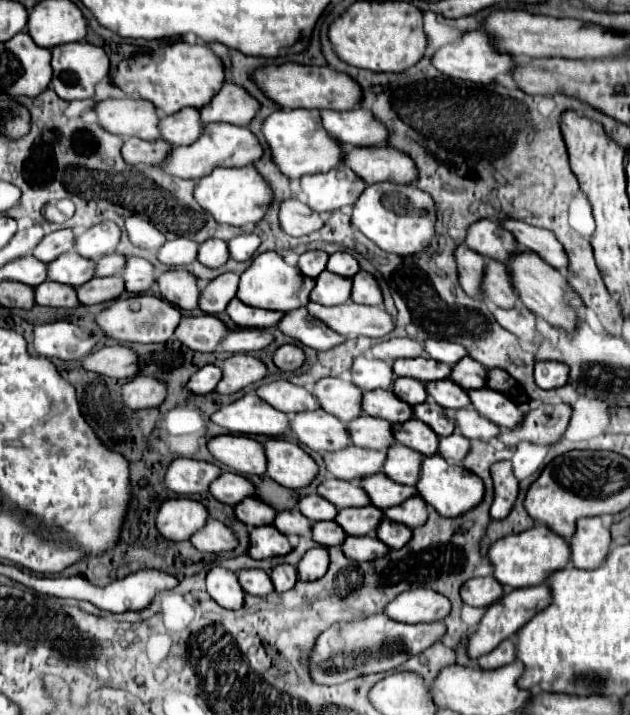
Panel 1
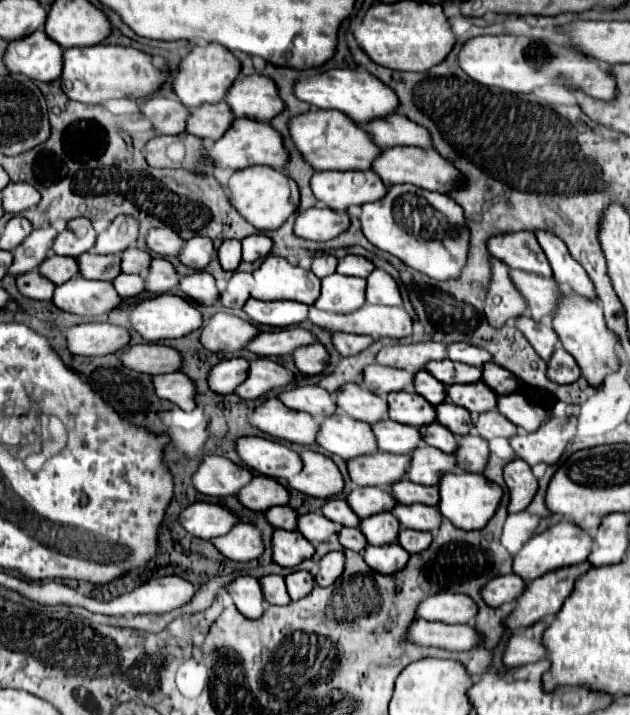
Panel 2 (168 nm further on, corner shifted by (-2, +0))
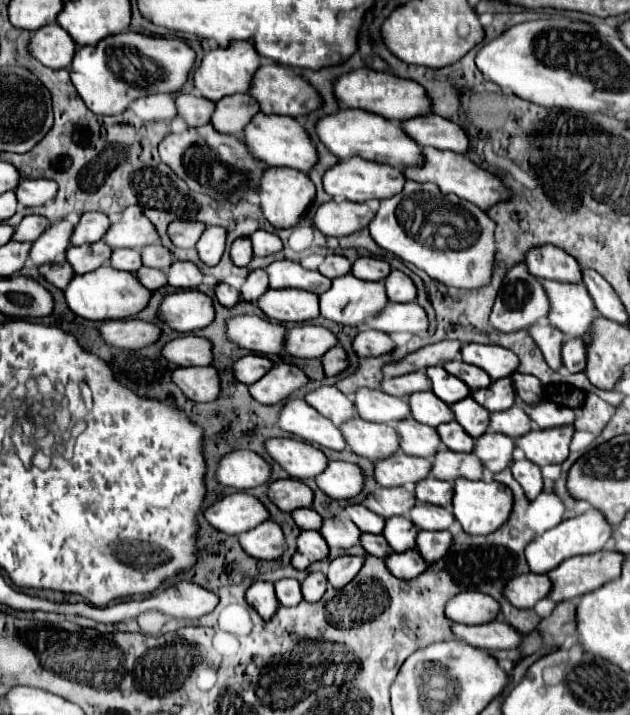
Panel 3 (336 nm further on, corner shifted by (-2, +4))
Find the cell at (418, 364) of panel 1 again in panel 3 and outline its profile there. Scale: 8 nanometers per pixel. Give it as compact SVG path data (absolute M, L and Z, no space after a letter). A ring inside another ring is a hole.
M463 361L445 363L445 371L455 375L457 379L465 381L471 389L485 389L491 385L491 379L489 379L489 375L485 375L485 371L469 365L469 363L463 363Z

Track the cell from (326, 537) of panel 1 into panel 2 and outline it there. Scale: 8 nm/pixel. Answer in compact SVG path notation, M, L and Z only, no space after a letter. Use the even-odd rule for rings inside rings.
M341 527L337 531L337 537L339 537L339 543L345 547L345 549L353 549L357 553L361 553L367 545L363 533L359 529L353 529L353 527Z

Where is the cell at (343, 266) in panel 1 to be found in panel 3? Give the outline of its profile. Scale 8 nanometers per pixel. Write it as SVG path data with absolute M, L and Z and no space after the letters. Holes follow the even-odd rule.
M361 257L353 263L351 269L351 273L363 281L383 281L385 275L389 275L389 271L391 271L389 263L375 257Z

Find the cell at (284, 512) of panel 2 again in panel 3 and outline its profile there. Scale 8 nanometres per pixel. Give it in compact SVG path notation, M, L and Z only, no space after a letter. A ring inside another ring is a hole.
M297 509L293 511L293 519L301 529L313 529L313 531L319 531L323 523L323 517L313 509Z

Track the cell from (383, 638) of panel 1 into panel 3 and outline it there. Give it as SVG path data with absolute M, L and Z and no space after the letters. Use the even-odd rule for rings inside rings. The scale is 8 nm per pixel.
M491 621L485 625L453 625L455 635L479 649L501 651L501 649L517 649L523 641L523 633L511 627L505 621Z

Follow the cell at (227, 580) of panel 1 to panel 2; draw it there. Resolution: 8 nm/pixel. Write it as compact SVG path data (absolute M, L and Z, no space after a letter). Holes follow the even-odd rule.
M241 575L227 585L227 593L231 595L235 607L249 619L257 619L263 615L263 593L259 579Z

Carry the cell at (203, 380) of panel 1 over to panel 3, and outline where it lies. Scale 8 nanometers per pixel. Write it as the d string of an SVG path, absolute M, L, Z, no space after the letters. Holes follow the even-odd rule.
M247 355L247 357L241 357L233 369L235 369L235 377L241 381L241 383L255 383L259 381L269 369L273 369L273 361L269 361L269 357L265 355Z

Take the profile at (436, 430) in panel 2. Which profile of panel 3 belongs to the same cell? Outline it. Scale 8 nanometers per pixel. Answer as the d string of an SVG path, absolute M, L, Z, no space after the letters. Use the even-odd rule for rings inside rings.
M453 421L453 423L445 423L445 425L439 425L437 427L439 435L441 435L441 441L451 449L451 451L463 451L463 453L469 453L473 451L473 437L471 435L465 435L465 429Z

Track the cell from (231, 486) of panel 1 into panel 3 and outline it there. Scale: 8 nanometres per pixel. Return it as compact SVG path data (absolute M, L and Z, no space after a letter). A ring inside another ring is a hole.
M279 479L269 483L269 499L279 509L293 513L295 509L313 505L313 491L299 479Z

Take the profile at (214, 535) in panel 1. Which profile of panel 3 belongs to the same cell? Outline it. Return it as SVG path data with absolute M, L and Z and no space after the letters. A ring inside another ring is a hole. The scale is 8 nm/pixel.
M263 521L251 531L239 535L241 547L255 559L279 559L285 553L285 537L275 521Z

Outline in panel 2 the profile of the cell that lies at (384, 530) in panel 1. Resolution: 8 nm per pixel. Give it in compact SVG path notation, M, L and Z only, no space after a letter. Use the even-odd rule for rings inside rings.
M401 529L397 543L399 543L407 553L413 555L413 553L419 553L419 551L423 551L423 549L429 547L429 543L431 543L431 533L427 533L427 531Z

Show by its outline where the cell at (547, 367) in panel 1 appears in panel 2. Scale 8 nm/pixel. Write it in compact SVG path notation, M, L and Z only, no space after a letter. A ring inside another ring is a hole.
M557 349L553 351L547 363L547 375L549 375L549 381L557 385L567 385L577 381L581 377L581 371L577 367L577 361L565 349Z

